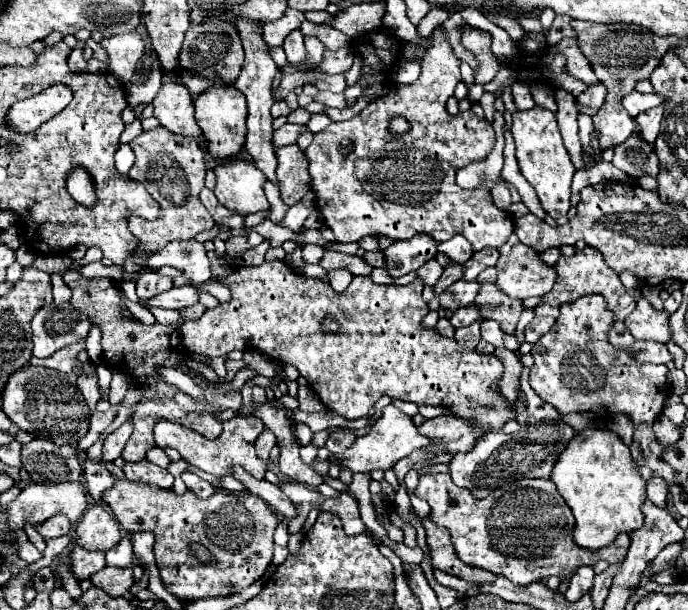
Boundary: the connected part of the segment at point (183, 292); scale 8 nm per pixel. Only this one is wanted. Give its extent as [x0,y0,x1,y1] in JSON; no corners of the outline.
[147,286,199,310]

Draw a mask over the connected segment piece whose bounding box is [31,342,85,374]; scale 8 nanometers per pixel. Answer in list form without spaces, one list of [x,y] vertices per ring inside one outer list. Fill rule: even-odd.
[[[79,342],[79,344],[73,344],[69,346],[69,350],[59,350],[57,354],[41,360],[41,358],[31,358],[31,364],[33,366],[45,366],[45,368],[53,368],[53,370],[59,370],[59,372],[65,372],[69,374],[73,364],[75,364],[75,358],[77,354],[85,350],[85,342]]]

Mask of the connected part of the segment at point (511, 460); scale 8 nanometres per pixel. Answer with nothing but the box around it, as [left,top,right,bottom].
[449,366,575,500]

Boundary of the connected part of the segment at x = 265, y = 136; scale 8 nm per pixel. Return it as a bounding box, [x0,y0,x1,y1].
[235,22,279,188]

